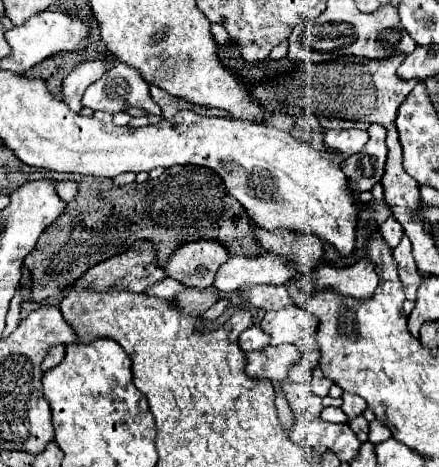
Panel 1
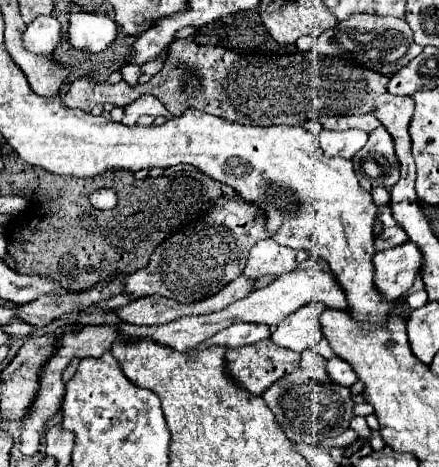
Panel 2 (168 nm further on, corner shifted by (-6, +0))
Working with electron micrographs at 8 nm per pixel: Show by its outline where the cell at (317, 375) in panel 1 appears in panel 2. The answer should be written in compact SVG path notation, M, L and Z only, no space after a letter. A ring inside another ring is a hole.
M333 355L327 361L327 371L329 371L331 379L335 379L335 383L343 383L345 387L351 387L357 381L357 375L355 375L355 371L351 371L351 365L337 355Z

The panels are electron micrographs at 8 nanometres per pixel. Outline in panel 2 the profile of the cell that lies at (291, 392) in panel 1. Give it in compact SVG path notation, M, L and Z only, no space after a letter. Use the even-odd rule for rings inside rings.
M297 367L287 377L275 381L263 395L267 407L273 411L277 423L293 443L303 441L307 445L319 445L325 439L341 435L349 429L353 415L353 399L349 387L335 387L325 369L301 369Z

